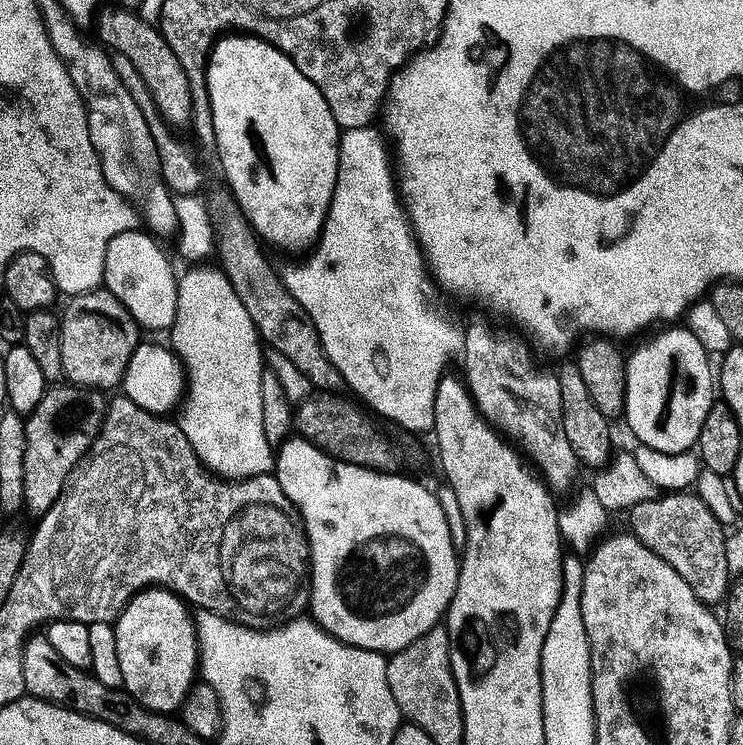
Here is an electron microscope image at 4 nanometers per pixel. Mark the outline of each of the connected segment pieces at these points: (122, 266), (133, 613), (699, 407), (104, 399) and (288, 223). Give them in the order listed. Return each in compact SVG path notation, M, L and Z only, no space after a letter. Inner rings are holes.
M144 230L118 234L114 242L110 242L110 250L106 250L103 287L111 291L117 299L127 302L129 317L132 317L141 329L170 330L176 321L174 309L180 293L180 281L177 273L174 274L160 265L164 260L164 252L155 243L157 241Z
M161 587L149 588L147 592L140 592L129 602L126 610L121 614L120 619L114 625L118 642L119 665L122 666L122 682L124 683L123 691L131 696L133 700L137 700L143 708L151 712L161 712L164 716L171 716L179 713L191 695L194 685L198 680L200 670L200 639L196 633L196 616L193 609L175 592L169 592Z
M668 326L657 331L649 344L644 344L633 356L626 360L626 406L623 419L628 420L628 428L637 436L639 443L662 454L682 455L692 452L699 445L702 426L706 417L718 403L718 380L714 375L713 357L688 326Z
M64 382L59 386L49 387L46 398L42 398L42 406L34 410L34 414L26 420L26 458L25 458L25 502L27 511L32 511L36 518L45 516L62 498L76 469L84 462L85 456L91 452L104 428L104 417L108 415L109 397L103 391L93 388L76 387L73 383Z
M228 34L216 41L208 62L208 97L210 98L210 106L212 107L212 117L214 118L214 130L216 131L216 138L214 141L214 148L220 151L220 164L224 167L224 176L228 179L231 195L235 196L236 204L244 211L244 216L248 219L248 225L253 232L265 245L273 244L276 248L285 248L288 252L304 252L307 253L316 247L317 241L323 234L324 223L328 221L328 212L332 209L332 199L336 193L336 183L338 182L338 166L340 165L340 149L342 147L342 124L336 119L336 116L330 110L330 106L326 102L326 98L322 98L322 90L318 90L318 86L314 86L314 82L310 82L310 78L306 78L306 74L302 74L302 70L298 70L298 66L292 59L284 52L279 52L273 44L268 44L264 40L260 40L256 36L247 34Z

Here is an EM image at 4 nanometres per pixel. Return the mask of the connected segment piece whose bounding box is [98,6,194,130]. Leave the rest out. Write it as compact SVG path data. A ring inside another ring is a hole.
M119 6L107 8L105 7L98 16L100 34L105 40L103 43L113 44L120 56L130 58L130 62L134 62L134 66L144 80L144 85L152 95L152 100L156 103L156 108L159 109L160 115L169 128L179 130L187 124L189 127L194 120L190 78L182 62L178 62L174 50L170 50L163 31L159 27L148 24L139 14L132 13L127 8Z

